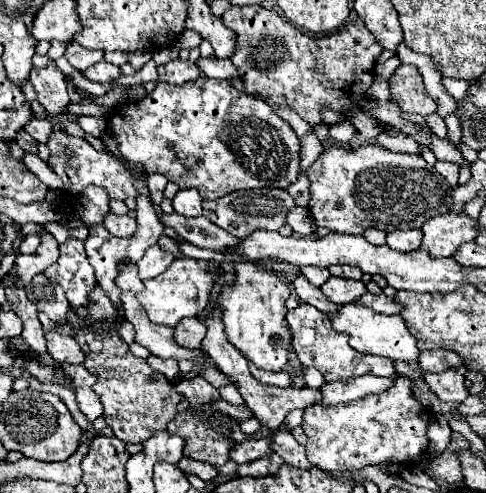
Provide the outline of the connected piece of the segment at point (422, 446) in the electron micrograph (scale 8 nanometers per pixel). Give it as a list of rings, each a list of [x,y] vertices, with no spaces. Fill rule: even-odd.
[[[399,375],[397,381],[393,383],[393,389],[387,389],[385,393],[369,393],[357,401],[339,403],[333,407],[321,407],[321,405],[307,407],[301,427],[309,437],[305,447],[307,459],[315,467],[323,471],[353,471],[365,465],[381,465],[385,461],[403,463],[407,467],[415,465],[429,449],[429,437],[427,437],[429,421],[431,421],[431,413],[427,407],[421,405],[421,401],[417,401],[413,393],[413,383],[407,377]]]

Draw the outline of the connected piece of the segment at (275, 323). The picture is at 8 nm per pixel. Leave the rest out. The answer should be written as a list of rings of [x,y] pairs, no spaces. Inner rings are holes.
[[[237,263],[237,281],[233,287],[225,287],[219,303],[223,307],[223,325],[229,337],[229,343],[237,347],[247,361],[265,371],[283,371],[289,365],[291,333],[287,329],[287,307],[289,287],[271,271],[263,271],[253,263]]]

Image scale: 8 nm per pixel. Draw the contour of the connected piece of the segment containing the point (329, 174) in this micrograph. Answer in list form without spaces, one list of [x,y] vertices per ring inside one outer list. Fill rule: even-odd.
[[[375,143],[359,149],[329,145],[305,175],[311,181],[309,211],[315,223],[337,233],[361,235],[369,227],[385,233],[419,229],[427,219],[449,213],[451,207],[451,185],[421,155],[391,153]]]

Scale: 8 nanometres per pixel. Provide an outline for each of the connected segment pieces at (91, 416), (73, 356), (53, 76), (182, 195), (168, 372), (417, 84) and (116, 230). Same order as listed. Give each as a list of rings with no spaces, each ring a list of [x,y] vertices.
[[[77,387],[75,395],[77,395],[79,409],[85,413],[85,417],[89,421],[95,421],[97,417],[103,415],[103,405],[99,401],[99,395],[93,389],[89,389],[89,387]]]
[[[49,331],[45,335],[47,339],[47,349],[49,349],[49,355],[59,363],[71,363],[71,365],[79,365],[83,363],[83,351],[81,347],[77,345],[77,341],[73,337],[65,337],[65,335],[59,335],[57,331]]]
[[[49,63],[45,69],[33,69],[29,81],[37,93],[37,101],[49,115],[61,115],[61,111],[71,103],[65,75],[53,63]]]
[[[183,189],[183,191],[177,191],[177,195],[173,199],[173,209],[185,217],[199,217],[201,203],[203,203],[203,199],[199,197],[197,189]]]
[[[147,357],[147,363],[151,365],[151,369],[163,373],[169,381],[179,381],[181,379],[181,373],[179,373],[179,367],[175,363],[174,359],[157,359],[157,357]]]
[[[397,67],[389,79],[389,91],[391,103],[395,103],[401,113],[417,113],[423,117],[437,113],[437,103],[425,91],[423,77],[415,67]]]
[[[107,213],[105,215],[105,227],[109,233],[113,233],[115,237],[133,237],[135,229],[137,229],[137,223],[135,219],[127,217],[127,215],[113,215],[113,213]]]

